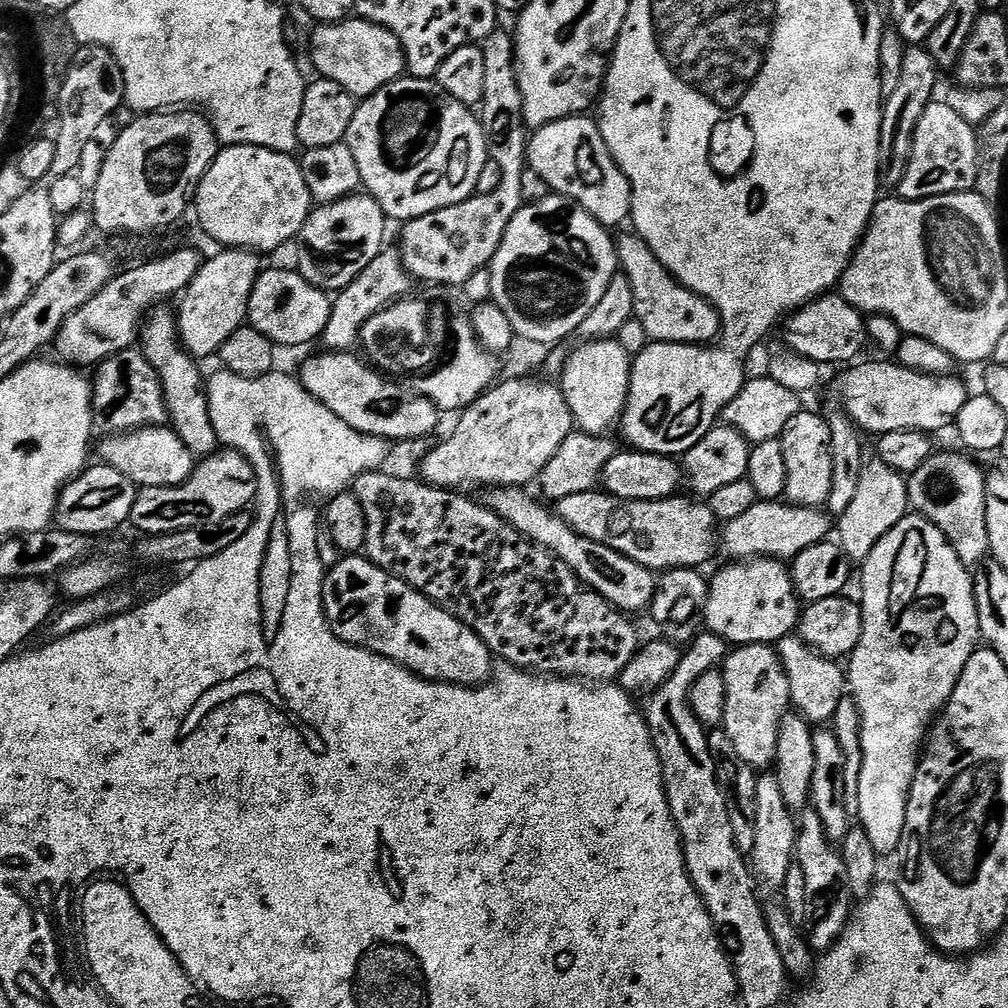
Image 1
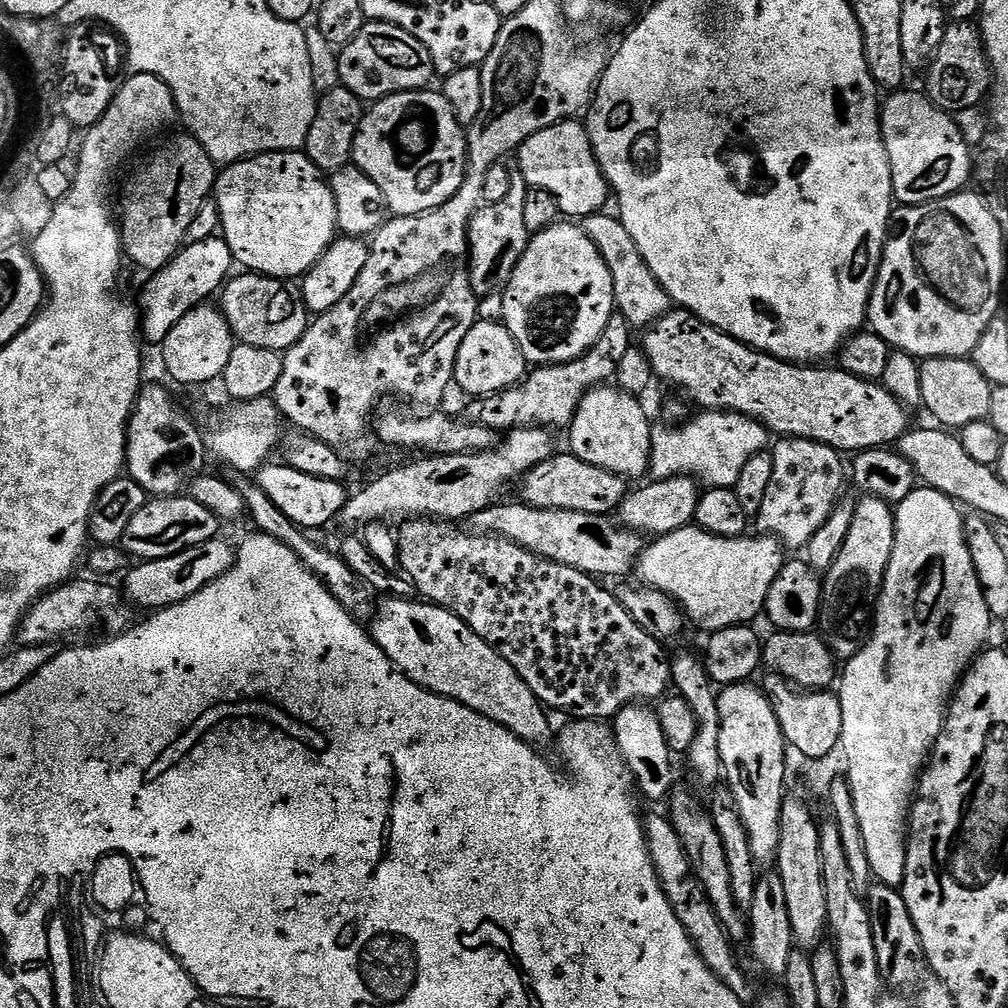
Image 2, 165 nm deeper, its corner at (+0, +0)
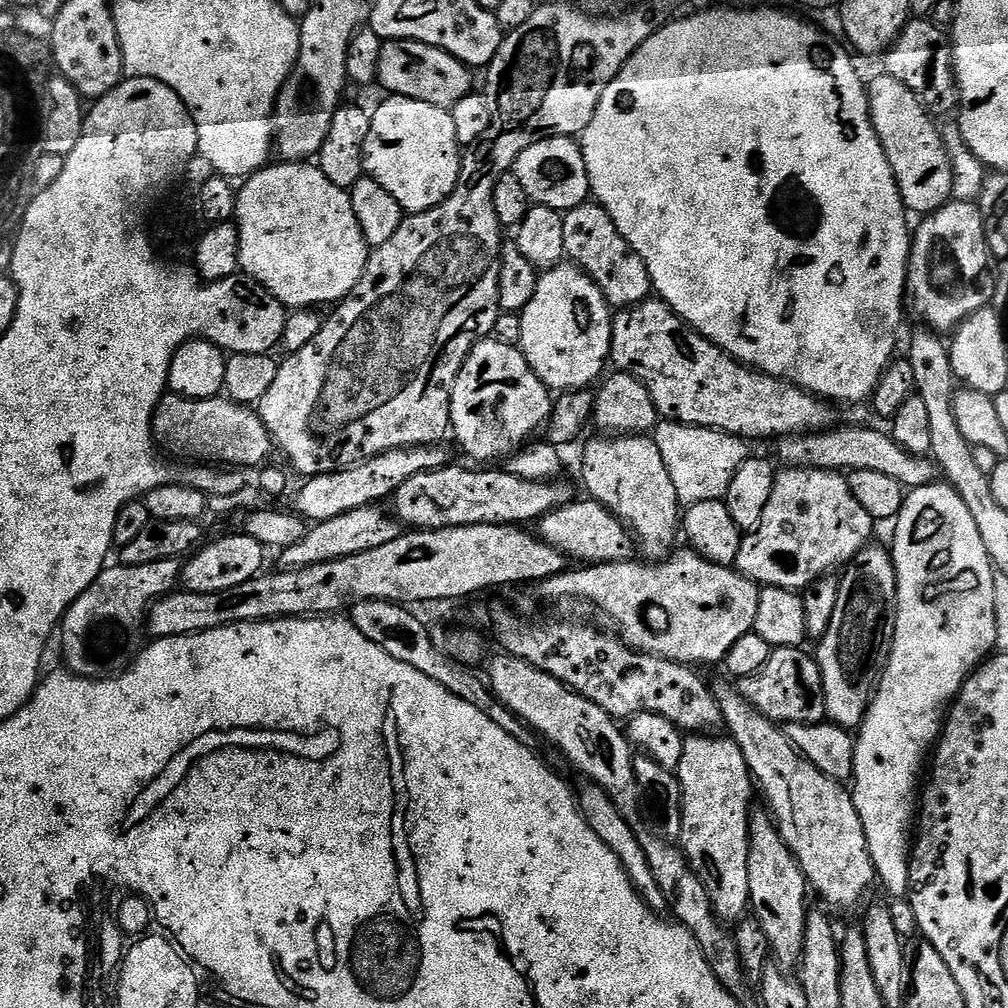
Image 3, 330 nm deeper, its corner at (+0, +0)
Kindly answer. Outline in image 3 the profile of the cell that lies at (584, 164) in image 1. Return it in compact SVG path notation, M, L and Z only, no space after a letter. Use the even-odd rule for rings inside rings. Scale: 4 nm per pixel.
M551 136L548 140L537 140L535 144L522 150L522 154L516 159L514 171L533 205L541 204L563 214L589 199L584 150L571 136Z

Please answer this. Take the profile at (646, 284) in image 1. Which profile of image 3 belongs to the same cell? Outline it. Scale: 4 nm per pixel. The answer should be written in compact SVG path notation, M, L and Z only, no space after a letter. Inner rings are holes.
M585 202L563 213L563 217L565 257L595 282L613 309L633 308L653 295L652 279L642 258L638 258L626 238L618 234L618 226L614 226L606 209L595 202Z

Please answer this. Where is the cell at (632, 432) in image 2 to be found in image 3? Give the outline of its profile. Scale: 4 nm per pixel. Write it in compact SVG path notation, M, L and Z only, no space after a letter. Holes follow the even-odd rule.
M645 434L600 439L604 440L592 440L585 446L584 457L580 460L580 476L584 479L585 490L588 491L585 493L609 508L624 523L625 529L638 541L639 551L641 548L649 556L645 556L649 561L659 562L671 556L677 547L676 536L678 540L678 529L682 524L682 505L653 437Z

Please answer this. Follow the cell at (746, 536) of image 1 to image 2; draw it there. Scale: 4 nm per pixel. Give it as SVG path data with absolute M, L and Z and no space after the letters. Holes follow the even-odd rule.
M695 526L674 530L665 536L655 537L645 547L636 562L634 576L640 579L639 583L643 587L665 592L672 597L682 609L683 615L691 623L693 620L698 627L705 628L705 633L721 632L724 628L733 628L739 624L751 625L752 619L763 613L770 586L786 563L786 549L775 536L752 535L722 538Z

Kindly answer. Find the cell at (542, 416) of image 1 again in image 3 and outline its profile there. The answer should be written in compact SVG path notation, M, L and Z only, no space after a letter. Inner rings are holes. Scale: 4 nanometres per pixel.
M380 506L359 508L358 510L350 510L350 514L342 514L338 518L330 518L321 524L312 524L309 527L308 533L302 538L302 542L296 542L294 546L285 548L279 553L279 567L284 570L289 568L305 568L306 566L314 566L315 564L330 562L338 558L346 558L354 554L362 554L366 550L374 550L374 546L386 546L386 542L394 542L394 538L398 538L402 534L401 525L387 511L384 513L382 509L383 507Z

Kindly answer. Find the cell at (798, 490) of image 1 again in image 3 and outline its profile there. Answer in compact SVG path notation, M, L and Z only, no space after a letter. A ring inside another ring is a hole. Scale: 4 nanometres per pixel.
M781 467L776 473L774 491L770 503L762 514L762 522L741 539L735 569L748 580L766 588L791 588L803 590L816 580L843 569L873 539L874 521L850 494L848 477L843 472L831 472L821 468Z

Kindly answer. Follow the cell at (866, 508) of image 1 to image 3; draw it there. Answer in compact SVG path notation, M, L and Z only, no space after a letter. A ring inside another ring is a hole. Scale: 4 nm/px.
M869 543L838 576L838 602L814 655L824 687L827 719L840 728L859 729L873 691L890 658L896 625L896 567L887 547Z

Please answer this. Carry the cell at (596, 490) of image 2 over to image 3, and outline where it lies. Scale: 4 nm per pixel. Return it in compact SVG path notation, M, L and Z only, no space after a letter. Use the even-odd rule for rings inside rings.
M449 466L439 468L426 474L414 474L391 497L391 511L401 525L412 530L442 530L454 526L478 526L479 524L511 524L513 526L528 526L528 523L539 521L548 512L555 512L563 504L570 504L574 499L572 488L563 478L552 480L528 481L510 474L505 470L499 472L475 472L472 468L455 468Z

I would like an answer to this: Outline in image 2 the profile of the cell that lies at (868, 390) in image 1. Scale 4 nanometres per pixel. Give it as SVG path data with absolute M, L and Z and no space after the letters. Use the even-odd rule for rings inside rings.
M673 310L657 320L643 333L642 347L650 362L655 379L669 380L680 392L685 392L700 410L736 412L764 425L777 437L797 436L825 444L841 454L864 452L867 448L895 445L909 431L909 409L900 404L894 394L886 391L883 383L863 380L845 372L839 366L801 366L768 356L756 348L738 342L733 336L719 332L705 324L693 312Z

